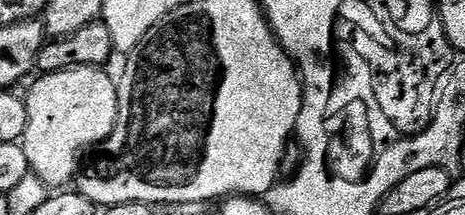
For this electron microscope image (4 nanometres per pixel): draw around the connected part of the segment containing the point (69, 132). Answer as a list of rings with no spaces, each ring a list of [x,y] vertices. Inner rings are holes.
[[[78,67],[69,69],[67,72],[40,74],[39,80],[32,85],[31,92],[25,95],[27,128],[21,142],[25,149],[25,157],[29,157],[30,174],[39,178],[48,188],[66,188],[70,184],[67,182],[71,178],[71,182],[76,178],[77,172],[84,162],[84,160],[82,161],[83,154],[90,147],[98,148],[106,143],[108,137],[113,133],[119,112],[119,88],[116,80],[110,79],[105,72],[106,70],[97,67]]]

